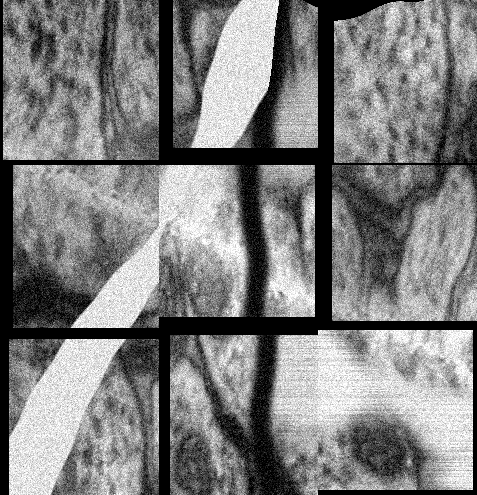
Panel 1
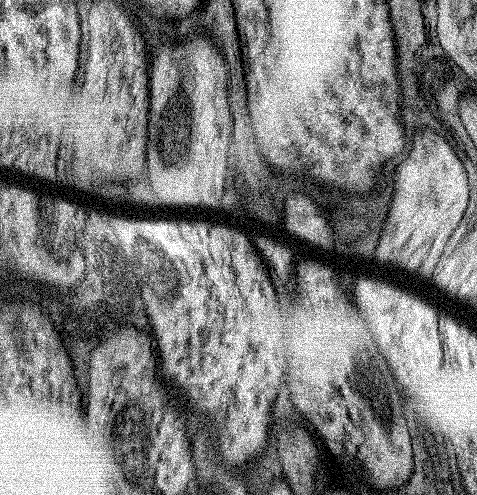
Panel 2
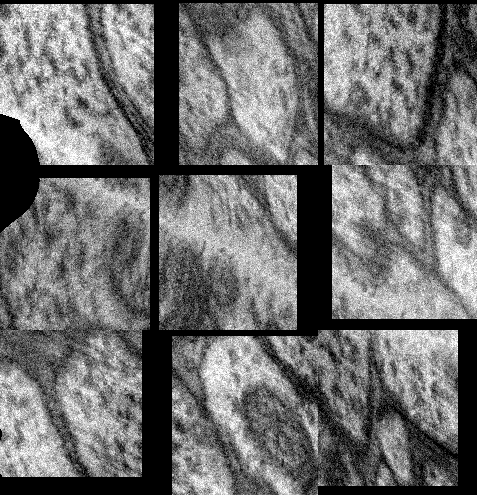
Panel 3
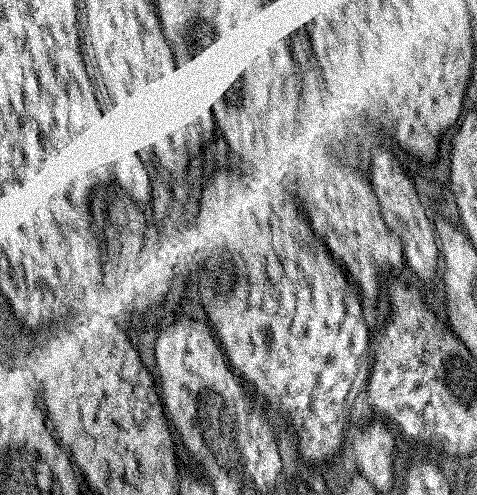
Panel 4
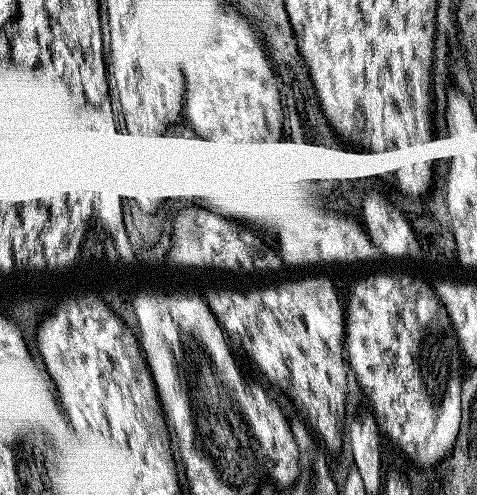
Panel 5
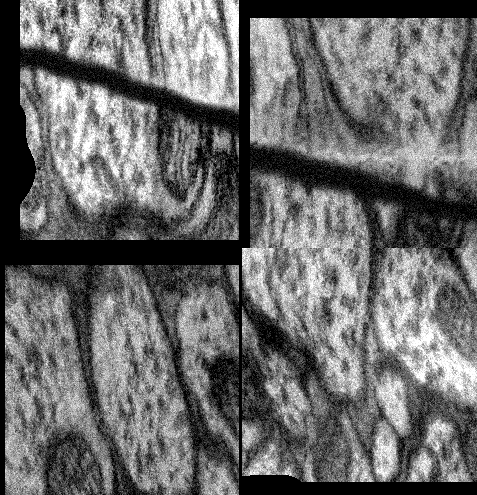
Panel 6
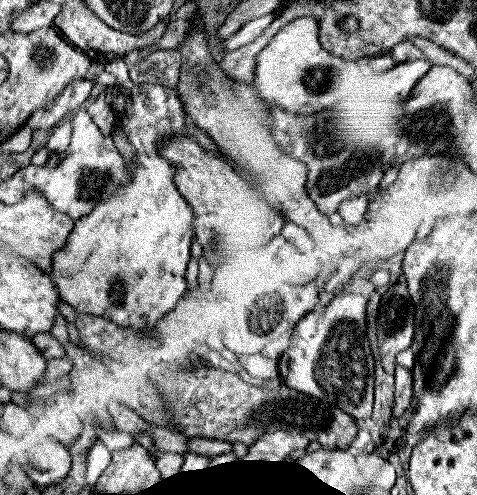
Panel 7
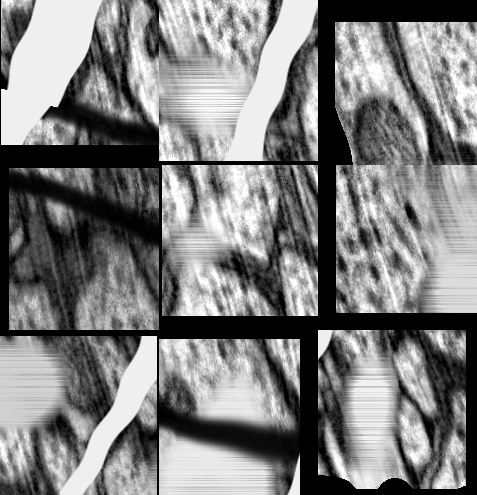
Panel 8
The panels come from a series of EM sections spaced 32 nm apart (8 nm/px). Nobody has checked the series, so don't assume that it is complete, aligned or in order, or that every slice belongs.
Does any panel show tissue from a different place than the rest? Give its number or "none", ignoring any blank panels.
7

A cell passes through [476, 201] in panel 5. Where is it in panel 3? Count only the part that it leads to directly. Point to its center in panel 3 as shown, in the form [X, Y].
[466, 143]

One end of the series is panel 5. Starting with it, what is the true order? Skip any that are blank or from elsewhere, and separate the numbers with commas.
5, 3, 8, 6, 4, 2, 1

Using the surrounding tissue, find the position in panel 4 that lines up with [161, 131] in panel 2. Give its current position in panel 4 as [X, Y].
[184, 45]

